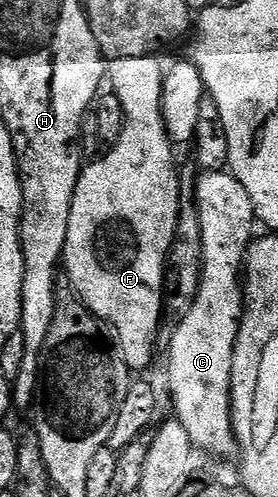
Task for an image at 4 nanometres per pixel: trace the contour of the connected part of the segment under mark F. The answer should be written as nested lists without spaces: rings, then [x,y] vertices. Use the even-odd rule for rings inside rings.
[[[143,55],[142,57],[126,57],[125,59],[114,59],[107,64],[106,75],[112,79],[111,94],[118,97],[118,101],[124,110],[124,131],[120,134],[117,143],[111,144],[108,156],[97,158],[95,161],[83,168],[80,180],[76,186],[76,192],[70,205],[70,225],[66,229],[66,245],[64,246],[64,258],[62,260],[63,270],[68,270],[67,282],[73,291],[79,295],[80,300],[92,311],[92,314],[100,320],[101,324],[110,326],[116,330],[115,346],[124,358],[124,364],[133,372],[144,371],[152,363],[152,358],[158,352],[158,340],[160,337],[160,317],[164,314],[164,296],[166,294],[166,264],[170,245],[174,241],[174,229],[178,225],[178,213],[180,212],[180,176],[178,174],[178,163],[172,160],[173,144],[170,142],[164,128],[164,119],[161,112],[161,99],[163,97],[163,83],[165,72],[160,69],[159,58]]]

